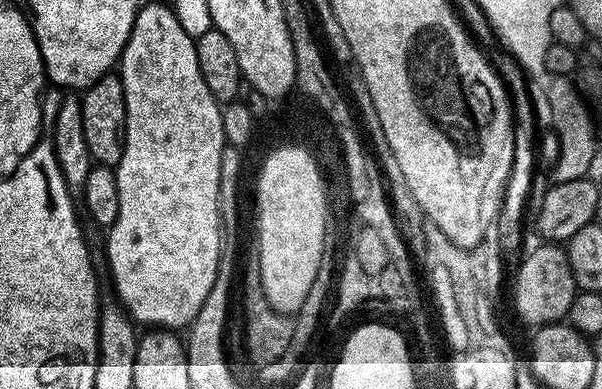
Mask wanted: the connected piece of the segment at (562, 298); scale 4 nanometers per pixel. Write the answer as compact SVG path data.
M553 242L540 245L521 264L517 281L513 284L513 304L517 312L532 326L544 326L564 321L569 314L571 302L579 291L571 274L569 253L564 247Z

